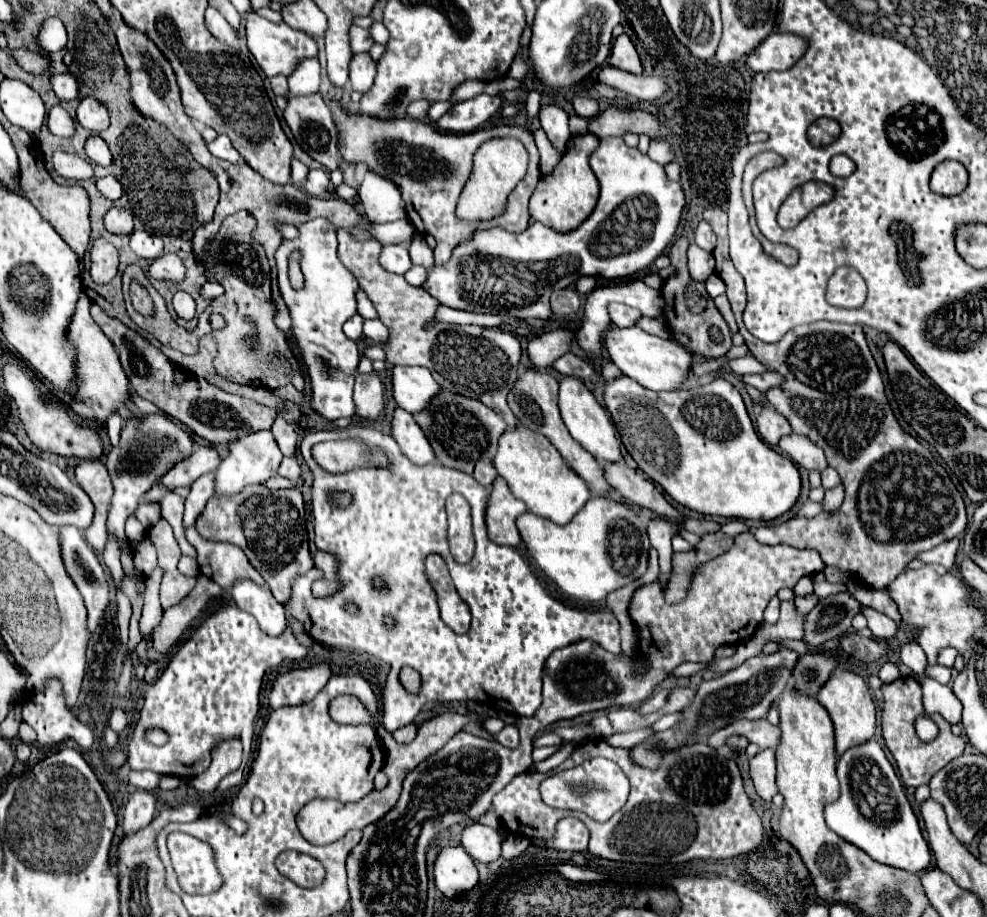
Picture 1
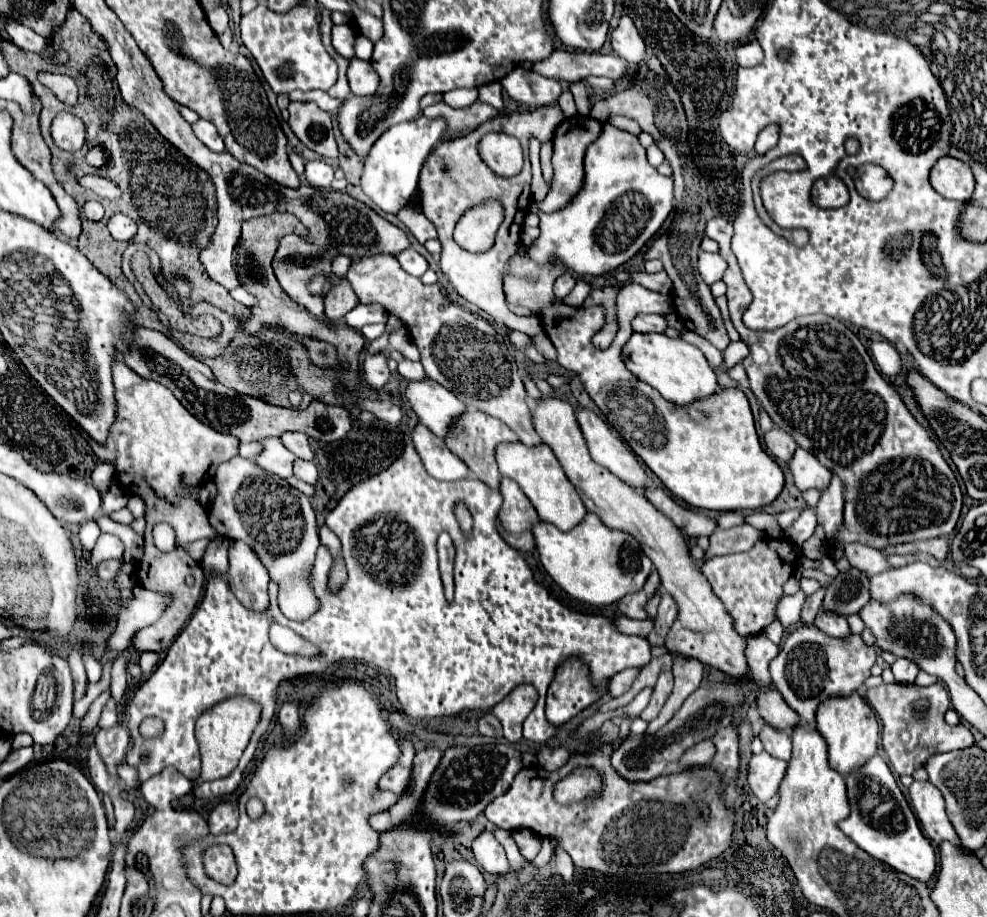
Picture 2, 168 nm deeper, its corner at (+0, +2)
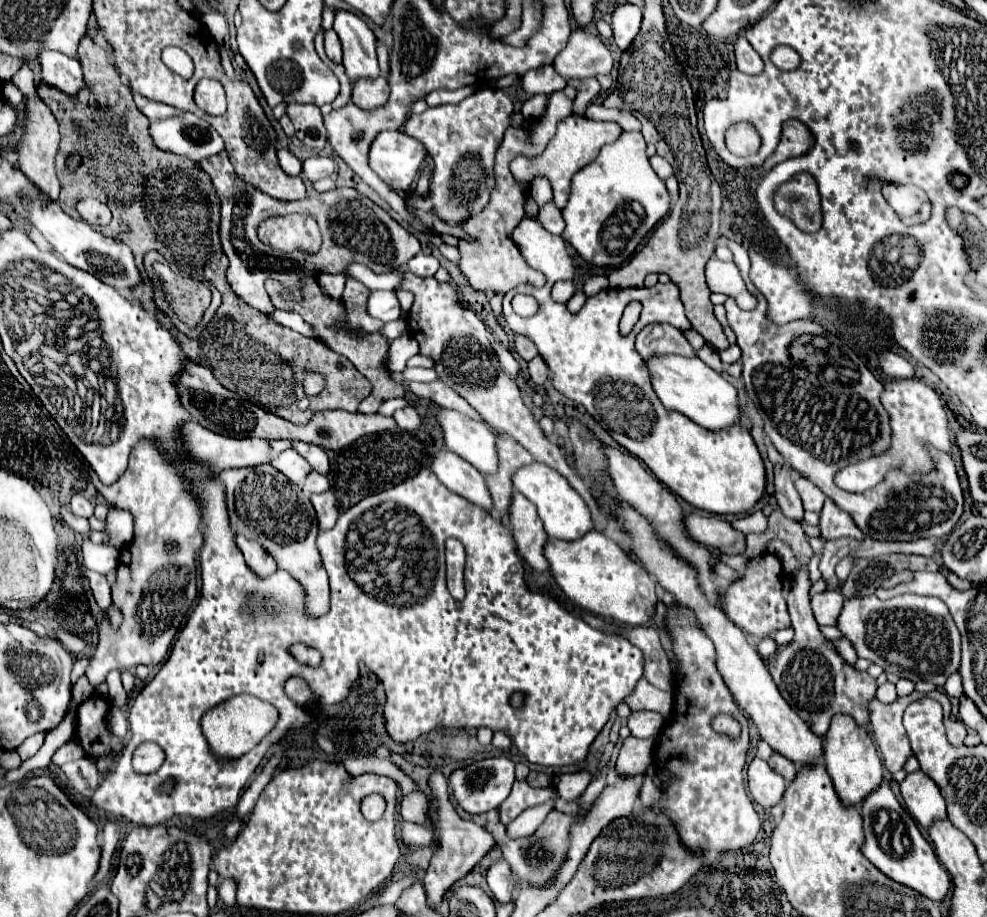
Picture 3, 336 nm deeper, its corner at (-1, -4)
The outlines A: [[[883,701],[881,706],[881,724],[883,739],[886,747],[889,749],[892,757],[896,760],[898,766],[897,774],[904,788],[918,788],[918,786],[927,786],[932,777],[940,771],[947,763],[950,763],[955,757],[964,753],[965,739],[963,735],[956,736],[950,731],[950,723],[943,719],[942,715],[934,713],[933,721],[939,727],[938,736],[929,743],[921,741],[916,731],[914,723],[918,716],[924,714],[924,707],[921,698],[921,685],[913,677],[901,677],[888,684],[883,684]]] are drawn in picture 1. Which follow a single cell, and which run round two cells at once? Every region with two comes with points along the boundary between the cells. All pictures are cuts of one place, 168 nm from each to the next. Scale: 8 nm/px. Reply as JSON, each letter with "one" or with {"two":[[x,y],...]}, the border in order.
{"A":"one"}

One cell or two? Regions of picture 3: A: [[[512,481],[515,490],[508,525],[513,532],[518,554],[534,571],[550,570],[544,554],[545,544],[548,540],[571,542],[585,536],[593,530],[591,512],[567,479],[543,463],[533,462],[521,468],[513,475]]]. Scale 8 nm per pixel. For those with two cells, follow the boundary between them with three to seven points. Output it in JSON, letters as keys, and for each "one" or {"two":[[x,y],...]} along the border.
{"A":{"two":[[515,490],[518,490],[534,506],[535,512],[550,539]]}}

